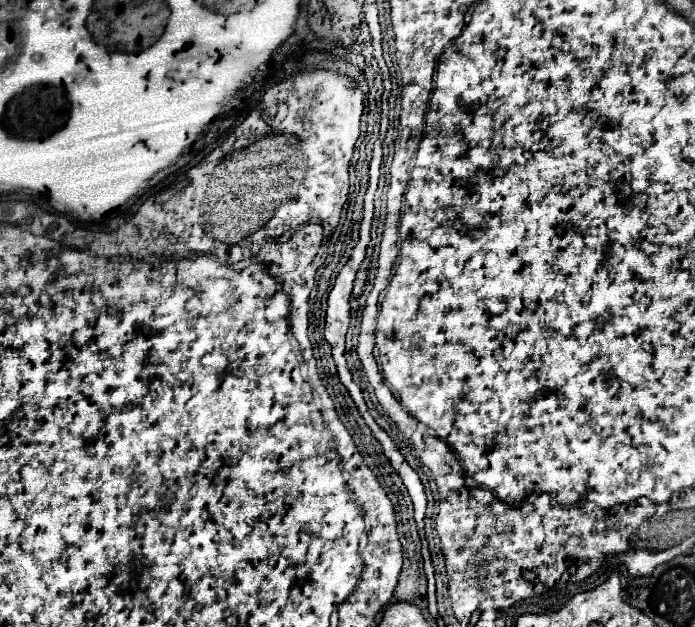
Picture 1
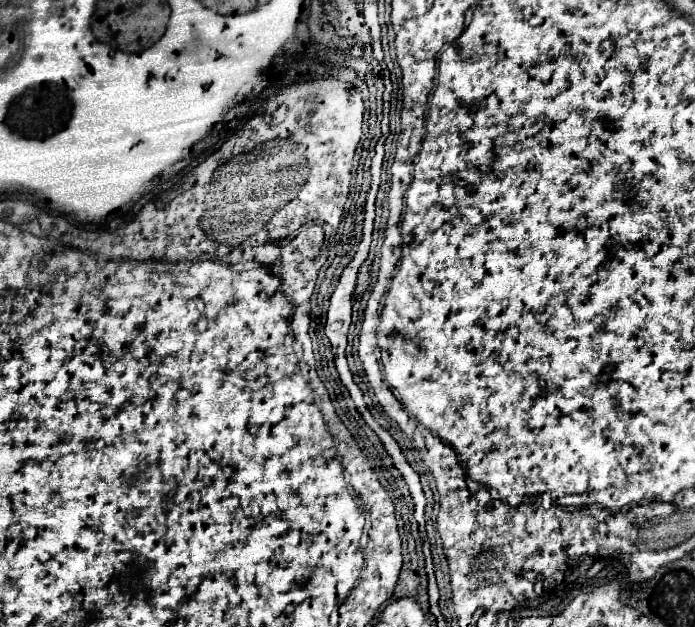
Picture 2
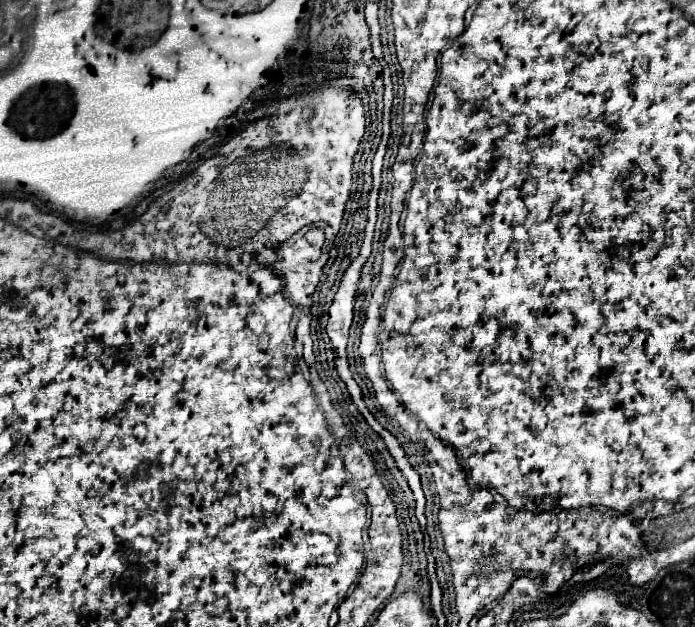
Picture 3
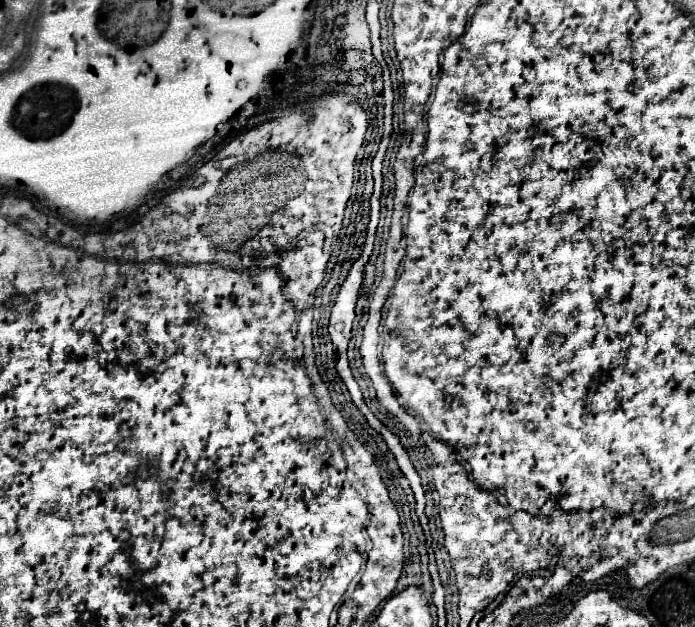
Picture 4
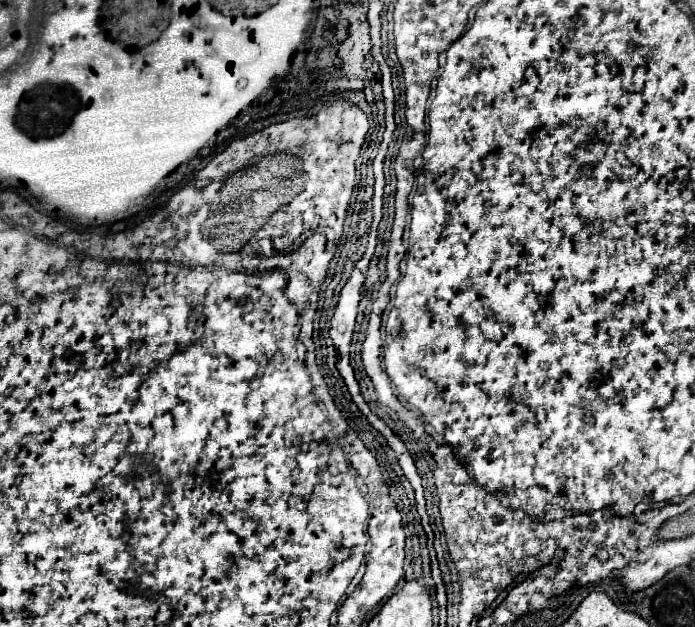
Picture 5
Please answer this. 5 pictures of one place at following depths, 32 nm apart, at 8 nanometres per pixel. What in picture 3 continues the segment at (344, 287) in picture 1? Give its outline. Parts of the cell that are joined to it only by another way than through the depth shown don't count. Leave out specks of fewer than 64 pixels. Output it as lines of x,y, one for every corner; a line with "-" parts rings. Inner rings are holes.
366,232
364,242
360,246
360,256
348,266
348,270
338,286
338,292
334,296
332,308
330,308
330,320
328,320
326,332
328,332
334,352
342,364
344,362
348,364
346,342
348,342
348,330
350,330
352,318
354,318
354,296
358,290
358,282
360,282
360,270
372,252
372,238
374,238
374,232

